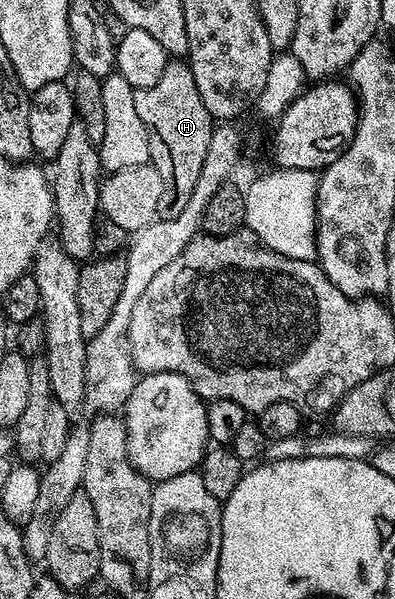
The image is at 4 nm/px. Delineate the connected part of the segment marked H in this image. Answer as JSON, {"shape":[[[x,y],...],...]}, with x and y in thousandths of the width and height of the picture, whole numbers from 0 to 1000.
{"shape":[[[453,97],[435,98],[418,110],[418,124],[408,124],[390,144],[342,149],[337,170],[357,204],[367,204],[367,217],[377,217],[382,272],[397,290],[408,290],[413,316],[403,332],[403,361],[420,364],[458,357],[489,324],[489,311],[499,311],[539,219],[529,184],[519,184],[519,170],[509,170],[509,157],[499,157],[481,105]]]}

